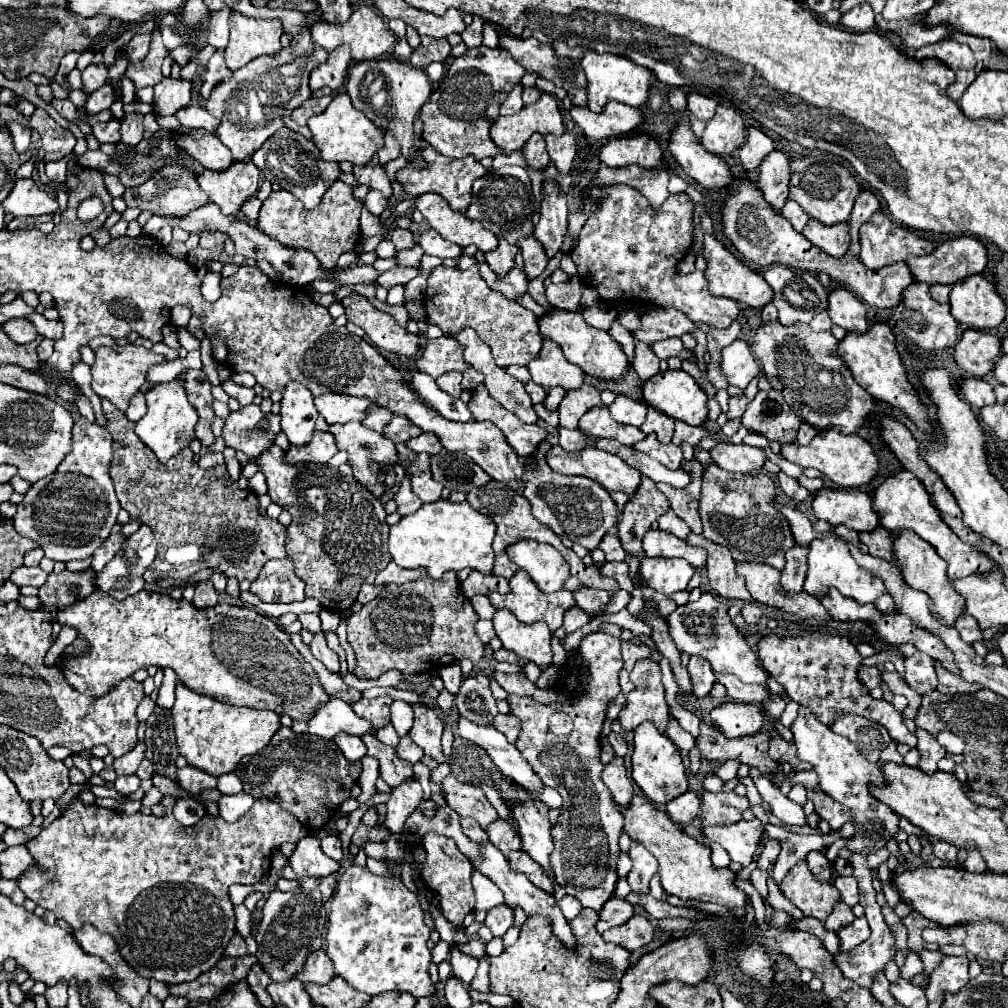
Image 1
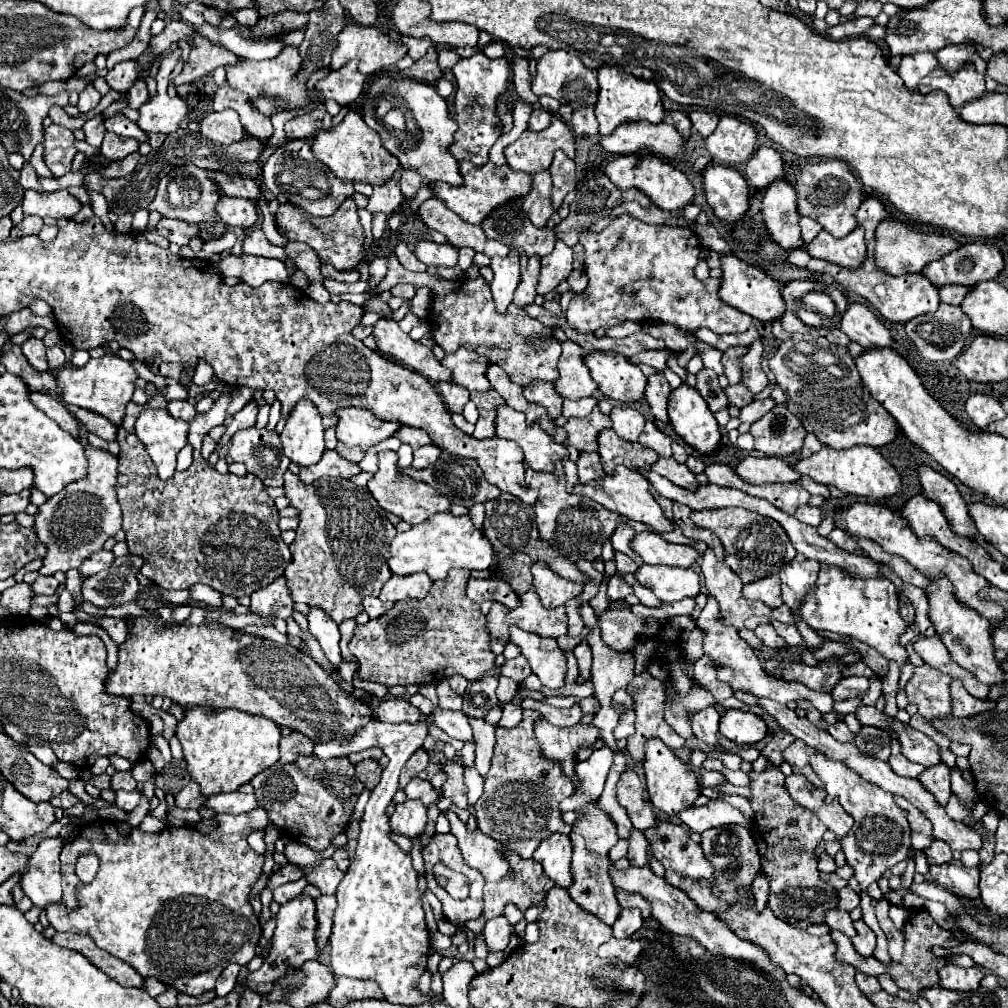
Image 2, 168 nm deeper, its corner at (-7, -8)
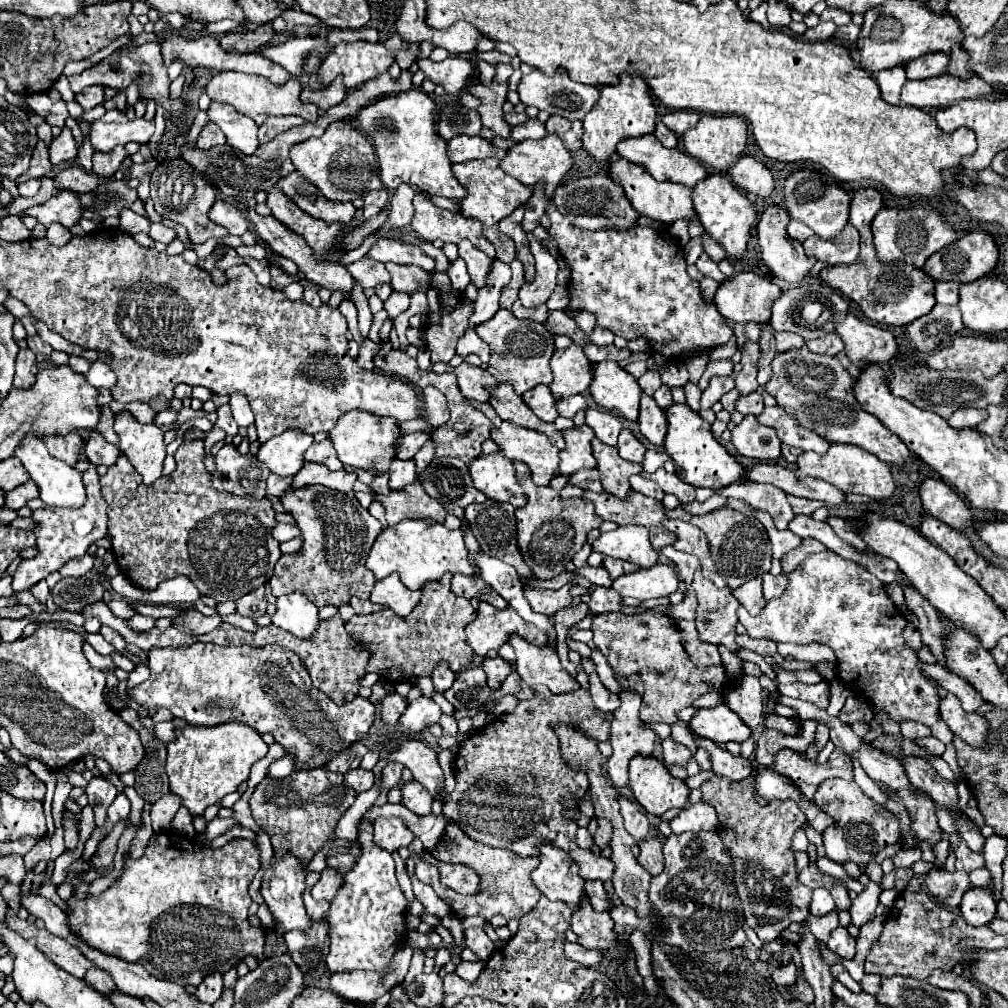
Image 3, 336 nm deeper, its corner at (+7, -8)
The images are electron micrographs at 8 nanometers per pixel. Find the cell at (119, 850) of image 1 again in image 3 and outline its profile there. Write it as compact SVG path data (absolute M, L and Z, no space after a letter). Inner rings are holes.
M156 834L150 842L148 842L148 848L146 848L146 854L140 858L140 860L132 860L132 858L126 858L126 868L124 868L124 874L122 878L110 886L106 892L102 892L100 896L96 898L86 898L86 888L88 884L82 884L74 894L72 898L68 900L68 908L72 910L72 914L68 914L68 920L70 920L70 928L82 938L86 940L90 946L98 948L100 952L104 954L110 954L110 956L118 956L126 962L134 962L134 964L142 964L154 978L160 978L160 980L170 980L170 982L176 982L180 986L198 986L208 974L212 972L228 972L230 968L234 968L242 958L246 956L254 956L258 962L260 960L266 960L266 954L264 954L264 928L262 926L256 926L252 928L248 924L248 908L252 904L252 898L248 896L248 886L254 878L254 874L258 872L260 868L260 850L258 846L254 844L254 840L244 840L244 838L238 838L234 842L228 842L224 848L218 848L218 850L208 850L208 848L200 848L196 846L192 840L188 838L182 838L182 836L166 836L166 834Z

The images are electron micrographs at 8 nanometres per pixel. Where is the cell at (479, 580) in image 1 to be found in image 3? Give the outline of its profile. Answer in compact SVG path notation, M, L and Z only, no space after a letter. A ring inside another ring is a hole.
M454 574L452 576L452 592L456 596L464 596L464 598L478 598L482 602L492 604L498 610L504 610L508 606L508 602L478 576Z

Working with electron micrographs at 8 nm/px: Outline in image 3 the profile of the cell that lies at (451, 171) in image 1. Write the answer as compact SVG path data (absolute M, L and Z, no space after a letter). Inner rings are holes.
M482 158L482 160L468 160L462 164L454 164L452 172L460 180L460 184L468 190L468 196L460 202L462 216L476 218L484 226L498 224L502 218L510 216L516 208L524 206L528 202L528 198L532 196L530 186L524 186L518 180L514 180L512 176L508 176L506 172L502 172L498 158Z

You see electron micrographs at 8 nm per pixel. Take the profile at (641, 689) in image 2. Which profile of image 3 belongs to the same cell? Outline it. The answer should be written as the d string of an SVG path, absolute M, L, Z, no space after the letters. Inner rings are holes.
M622 690L620 692L620 708L614 712L614 720L610 726L610 746L612 746L612 756L606 762L606 772L608 772L608 780L612 782L614 788L626 788L628 786L628 762L634 756L650 756L654 750L654 740L656 734L650 728L644 728L638 716L640 710L640 696L630 692L630 690Z

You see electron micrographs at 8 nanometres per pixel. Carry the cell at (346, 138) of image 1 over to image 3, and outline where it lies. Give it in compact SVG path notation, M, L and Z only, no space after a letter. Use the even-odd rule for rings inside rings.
M332 122L320 138L294 144L290 148L290 160L302 178L318 186L318 190L334 202L352 202L370 190L382 188L374 148L360 132L342 122Z

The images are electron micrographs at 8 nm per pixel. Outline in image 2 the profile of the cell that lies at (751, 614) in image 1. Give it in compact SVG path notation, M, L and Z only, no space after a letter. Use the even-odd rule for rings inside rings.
M758 624L758 628L756 628L754 632L756 632L756 636L764 642L764 646L770 646L770 648L774 648L774 650L786 646L786 642L776 634L776 630L772 628L772 624Z

